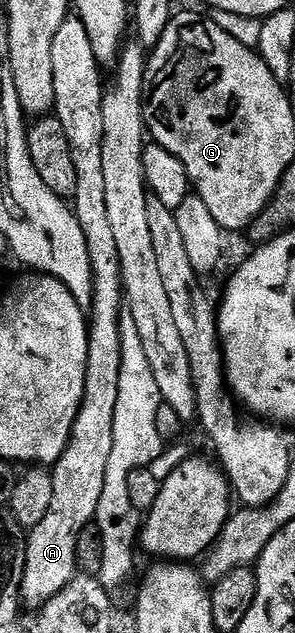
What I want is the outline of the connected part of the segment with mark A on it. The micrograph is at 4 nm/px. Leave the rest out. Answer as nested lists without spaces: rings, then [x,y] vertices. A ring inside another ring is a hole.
[[[76,16],[66,17],[64,22],[60,24],[60,28],[56,31],[56,38],[52,40],[52,80],[56,84],[56,100],[54,101],[53,113],[60,120],[60,124],[64,124],[64,132],[68,135],[68,144],[72,144],[72,161],[76,164],[76,180],[78,181],[78,193],[76,195],[77,209],[79,211],[87,210],[88,213],[98,213],[98,218],[88,218],[88,216],[80,217],[80,228],[84,228],[84,240],[88,244],[88,256],[92,264],[92,272],[94,273],[94,301],[88,307],[88,322],[90,332],[90,347],[88,348],[88,364],[86,365],[86,379],[84,380],[84,396],[80,404],[80,412],[76,416],[76,424],[72,428],[72,436],[70,443],[66,445],[66,450],[60,456],[60,460],[55,462],[52,467],[54,479],[52,480],[52,505],[48,508],[48,516],[44,516],[44,520],[40,520],[40,524],[36,524],[29,531],[26,540],[26,568],[22,577],[22,601],[27,607],[35,606],[41,608],[47,602],[52,600],[52,596],[56,596],[67,586],[76,576],[78,570],[78,537],[80,532],[84,532],[86,526],[91,525],[98,517],[98,505],[100,504],[100,496],[106,491],[106,473],[108,472],[108,460],[112,456],[112,448],[114,441],[112,440],[112,432],[114,431],[114,421],[116,420],[116,396],[120,396],[120,360],[122,359],[122,341],[120,340],[120,326],[122,324],[122,316],[124,313],[124,291],[122,288],[122,269],[120,268],[120,252],[116,252],[116,236],[112,236],[112,224],[108,224],[106,217],[102,216],[106,213],[106,201],[104,200],[104,160],[102,159],[102,145],[104,144],[104,112],[102,111],[102,96],[104,93],[104,82],[102,86],[103,67],[99,66],[96,60],[96,52],[92,52],[92,43],[88,41],[88,32],[84,29],[84,24]]]

